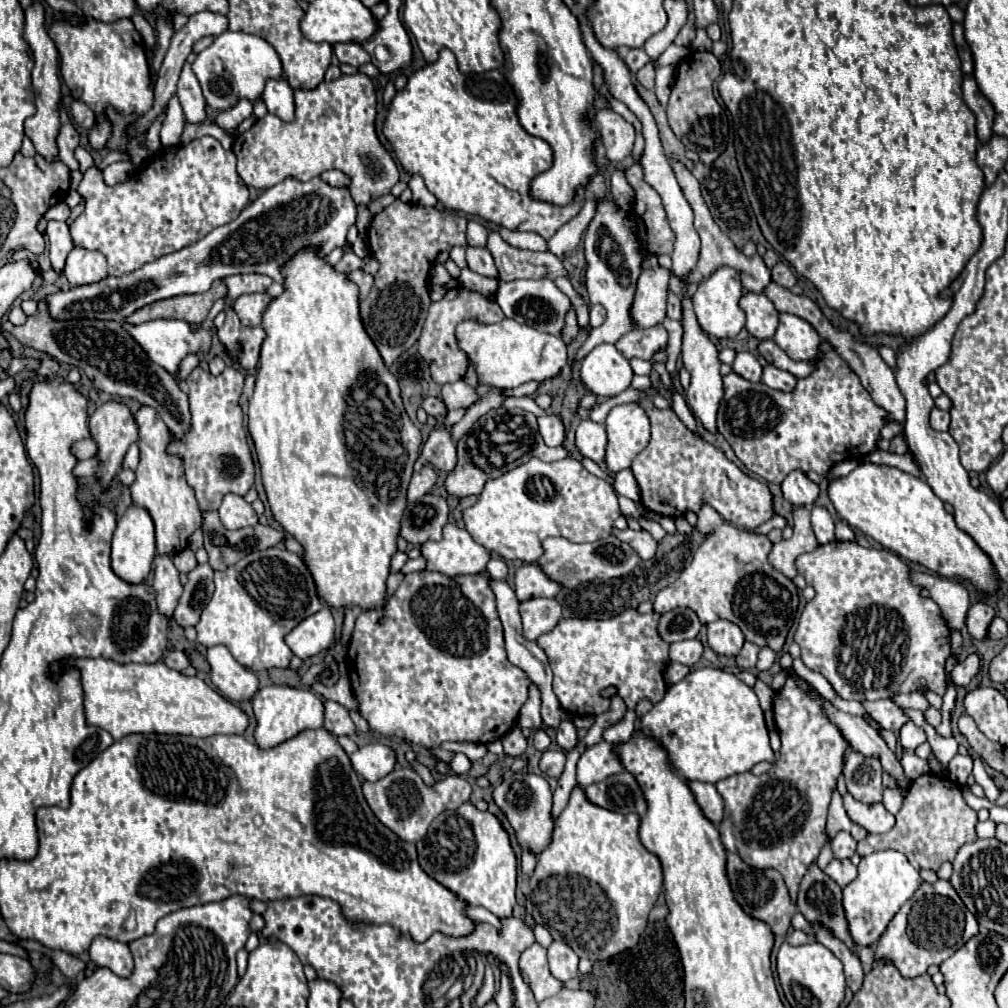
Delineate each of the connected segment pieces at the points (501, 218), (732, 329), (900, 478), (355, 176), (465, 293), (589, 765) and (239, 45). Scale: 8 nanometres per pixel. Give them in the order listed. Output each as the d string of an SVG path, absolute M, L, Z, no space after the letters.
M443 48L435 62L415 70L405 88L399 90L387 106L383 120L383 134L395 150L397 160L409 176L421 176L427 190L437 196L437 200L453 210L479 216L493 224L503 224L507 228L537 232L543 238L551 238L557 228L579 214L583 206L583 188L577 190L575 202L569 206L553 206L529 196L531 180L549 170L553 164L551 146L527 134L515 114L515 94L499 70L489 70L481 74L461 74L455 62L455 54Z
M729 266L719 268L711 278L703 280L695 294L691 296L693 300L693 312L697 316L697 322L701 326L701 330L707 336L715 336L715 338L735 338L741 328L745 326L745 314L739 308L739 298L741 298L741 282L739 282L739 274L735 274L735 270L731 270Z
M863 462L847 476L829 480L827 496L837 514L847 520L849 526L859 528L865 536L901 558L917 562L945 578L969 580L975 588L987 594L997 590L991 560L979 550L969 534L957 528L953 516L943 508L943 500L923 478L911 476L893 466Z
M361 72L353 76L341 76L331 82L321 82L315 90L295 90L295 118L291 122L283 122L281 118L267 112L251 126L251 130L235 136L231 150L237 156L237 174L247 186L271 188L289 176L305 182L325 170L335 168L351 178L349 190L353 200L361 206L369 206L371 200L389 194L399 180L399 168L393 156L381 146L375 134L375 104L377 100L371 78Z
M457 286L457 288L449 290L441 300L431 302L427 320L423 324L423 334L417 344L419 344L419 356L429 364L431 378L437 384L457 382L467 372L467 366L469 366L467 356L455 346L455 326L459 322L463 322L465 318L477 318L479 322L501 322L505 316L503 316L503 310L499 308L497 302L485 298L479 292L465 290L463 286Z
M599 742L587 752L577 762L577 782L581 788L601 782L603 778L609 778L613 774L619 774L623 770L621 762L615 758L613 744L609 742Z
M223 32L215 36L211 46L197 54L193 62L193 72L201 84L203 96L207 104L215 110L229 110L241 98L249 98L251 102L261 98L263 86L267 78L281 78L281 60L275 48L255 34L245 32Z

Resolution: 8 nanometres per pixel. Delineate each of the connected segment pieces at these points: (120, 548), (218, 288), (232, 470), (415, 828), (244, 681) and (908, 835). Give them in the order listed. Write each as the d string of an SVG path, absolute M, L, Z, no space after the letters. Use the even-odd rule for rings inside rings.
M129 506L127 512L117 522L115 534L113 534L113 546L111 546L111 570L129 584L141 584L147 580L151 572L155 556L155 528L151 522L151 516L147 510L139 506Z
M219 280L203 294L167 298L163 302L153 302L151 306L143 306L135 314L131 314L127 318L127 322L129 324L143 324L143 322L157 320L157 318L177 318L177 320L187 320L187 322L199 324L207 318L213 302L223 298L225 294L227 294L227 288Z
M227 366L219 376L195 368L187 378L191 424L183 438L171 436L167 452L183 460L185 480L193 488L201 512L217 510L225 494L245 496L255 482L253 456L243 430L243 412L239 406L243 382L245 374L233 366Z
M399 768L377 782L363 782L363 794L373 814L399 838L417 842L427 834L429 824L445 810L455 810L471 796L471 786L457 774L447 774L435 782L433 788L425 786L421 776L413 768Z
M225 646L209 648L207 662L211 664L211 680L215 688L227 700L245 702L253 698L253 694L259 688L257 676L245 666L239 666L239 662L235 662L235 658Z
M923 774L911 782L903 808L897 812L897 824L885 834L867 834L857 844L857 854L867 856L875 850L891 848L903 852L917 870L929 868L937 872L943 862L953 862L963 844L977 840L975 824L977 812L967 806L955 782L937 774Z

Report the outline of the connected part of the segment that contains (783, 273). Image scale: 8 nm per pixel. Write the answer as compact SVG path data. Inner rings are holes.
M777 262L777 264L773 266L773 270L771 270L771 280L777 282L779 286L785 286L785 288L791 288L791 286L797 282L795 276L793 276L793 272L791 272L791 268L789 268L785 262Z

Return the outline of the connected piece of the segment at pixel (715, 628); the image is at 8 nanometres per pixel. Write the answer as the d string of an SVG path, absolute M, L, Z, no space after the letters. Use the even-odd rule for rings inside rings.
M715 620L707 624L707 644L715 654L721 656L737 656L743 648L743 632L727 620Z

